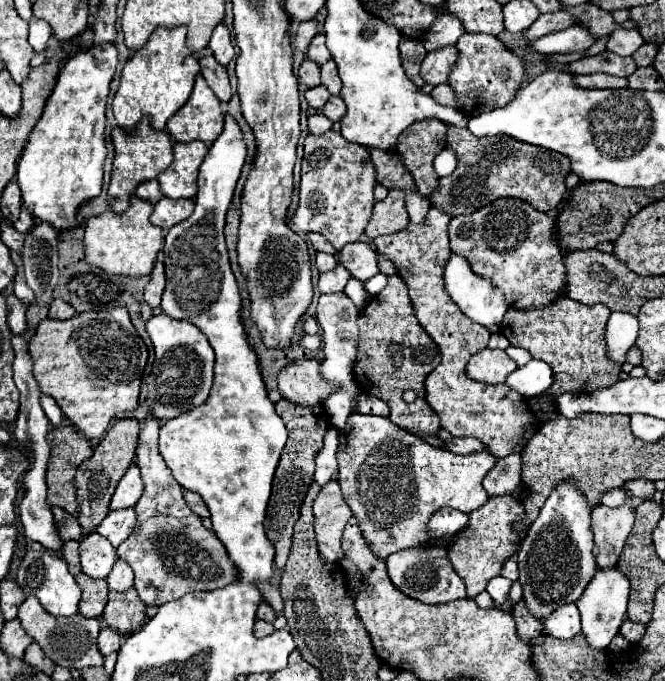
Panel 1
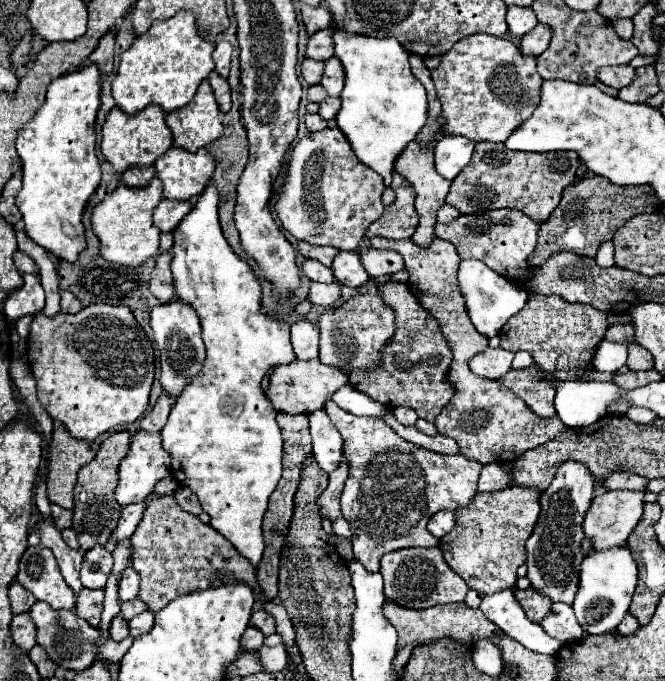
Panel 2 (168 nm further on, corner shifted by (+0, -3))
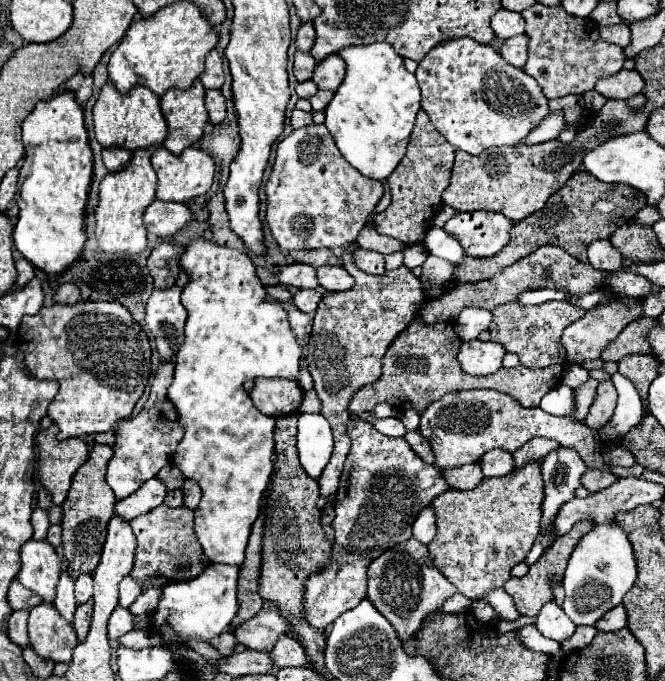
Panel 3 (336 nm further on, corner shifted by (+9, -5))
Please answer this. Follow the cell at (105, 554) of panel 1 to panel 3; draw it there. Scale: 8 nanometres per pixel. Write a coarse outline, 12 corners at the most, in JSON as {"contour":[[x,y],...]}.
{"contour":[[92,574],[76,578],[76,602],[92,598]]}

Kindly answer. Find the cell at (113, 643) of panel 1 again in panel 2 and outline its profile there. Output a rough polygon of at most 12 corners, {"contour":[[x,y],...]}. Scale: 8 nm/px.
{"contour":[[123,616],[111,622],[111,638],[123,640],[129,636],[129,622]]}

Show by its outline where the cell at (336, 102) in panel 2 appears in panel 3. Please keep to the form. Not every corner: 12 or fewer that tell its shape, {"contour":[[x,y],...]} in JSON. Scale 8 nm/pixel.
{"contour":[[318,90],[312,102],[314,112],[324,112],[334,92]]}

